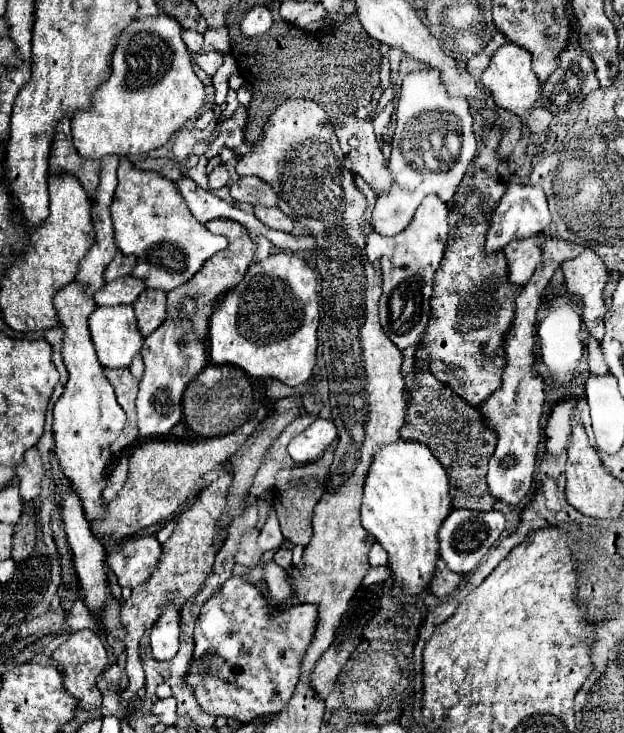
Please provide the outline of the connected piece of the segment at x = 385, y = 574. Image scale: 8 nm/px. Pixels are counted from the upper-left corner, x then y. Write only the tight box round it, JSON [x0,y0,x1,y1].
[362,566,392,586]

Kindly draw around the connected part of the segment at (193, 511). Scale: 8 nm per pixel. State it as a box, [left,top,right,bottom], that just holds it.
[120,474,230,706]

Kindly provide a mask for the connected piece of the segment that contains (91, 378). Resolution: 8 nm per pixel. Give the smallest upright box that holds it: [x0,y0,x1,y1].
[54,284,126,520]

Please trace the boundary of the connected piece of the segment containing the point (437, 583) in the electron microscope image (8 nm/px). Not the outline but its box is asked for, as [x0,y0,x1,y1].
[430,558,462,598]

